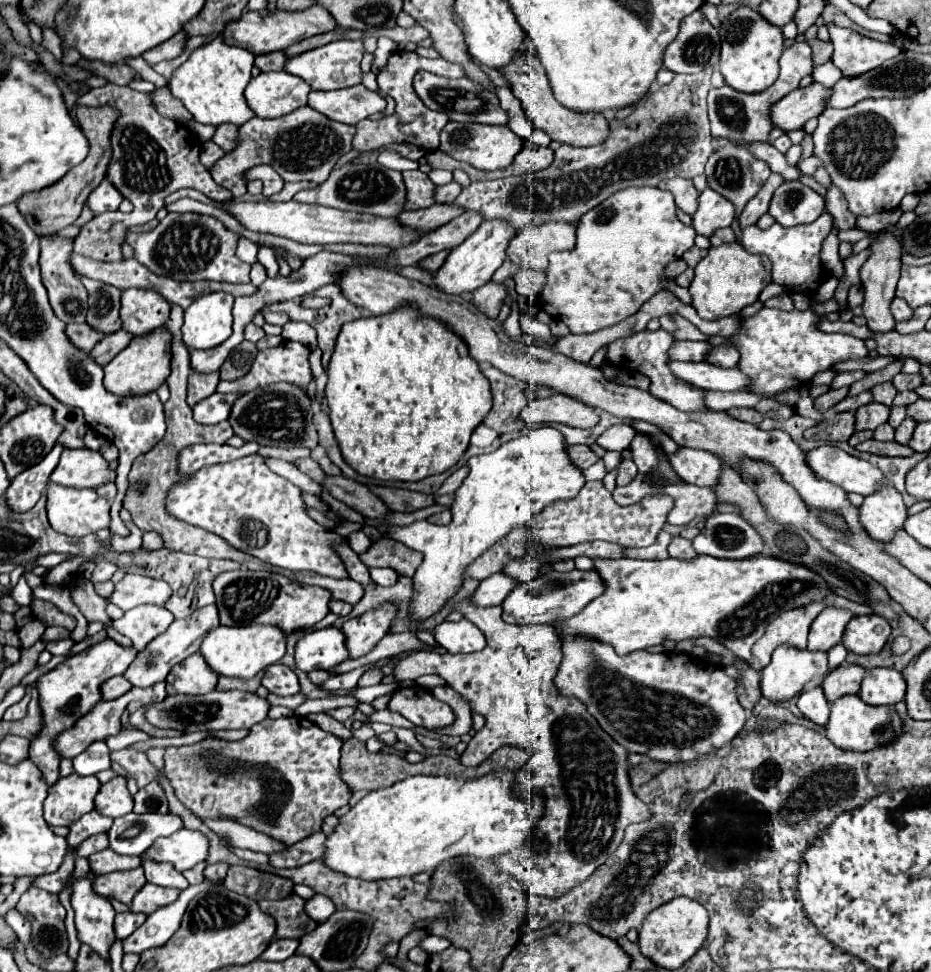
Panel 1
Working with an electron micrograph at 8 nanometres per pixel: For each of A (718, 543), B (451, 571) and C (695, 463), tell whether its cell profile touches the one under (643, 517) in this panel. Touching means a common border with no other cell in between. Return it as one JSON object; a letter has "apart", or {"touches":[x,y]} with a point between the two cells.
{"A":"apart","B":{"touches":[555,503]},"C":"apart"}

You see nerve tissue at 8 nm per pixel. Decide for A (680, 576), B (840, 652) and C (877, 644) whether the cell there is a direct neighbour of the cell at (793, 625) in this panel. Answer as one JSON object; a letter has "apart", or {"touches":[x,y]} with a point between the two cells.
{"A":{"touches":[775,618]},"B":"apart","C":"apart"}

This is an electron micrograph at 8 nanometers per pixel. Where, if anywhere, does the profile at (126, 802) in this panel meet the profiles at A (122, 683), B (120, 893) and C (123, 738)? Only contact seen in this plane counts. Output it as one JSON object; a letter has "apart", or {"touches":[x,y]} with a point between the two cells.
{"A":"apart","B":"apart","C":"apart"}

